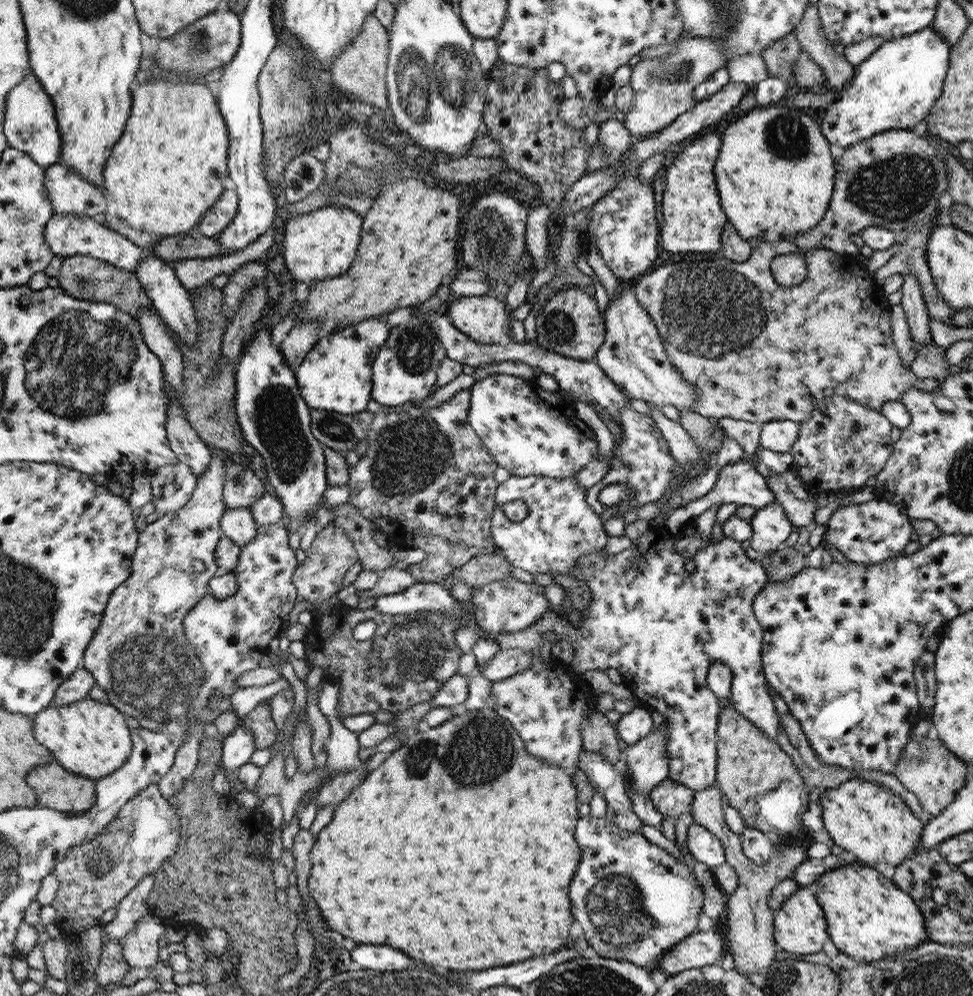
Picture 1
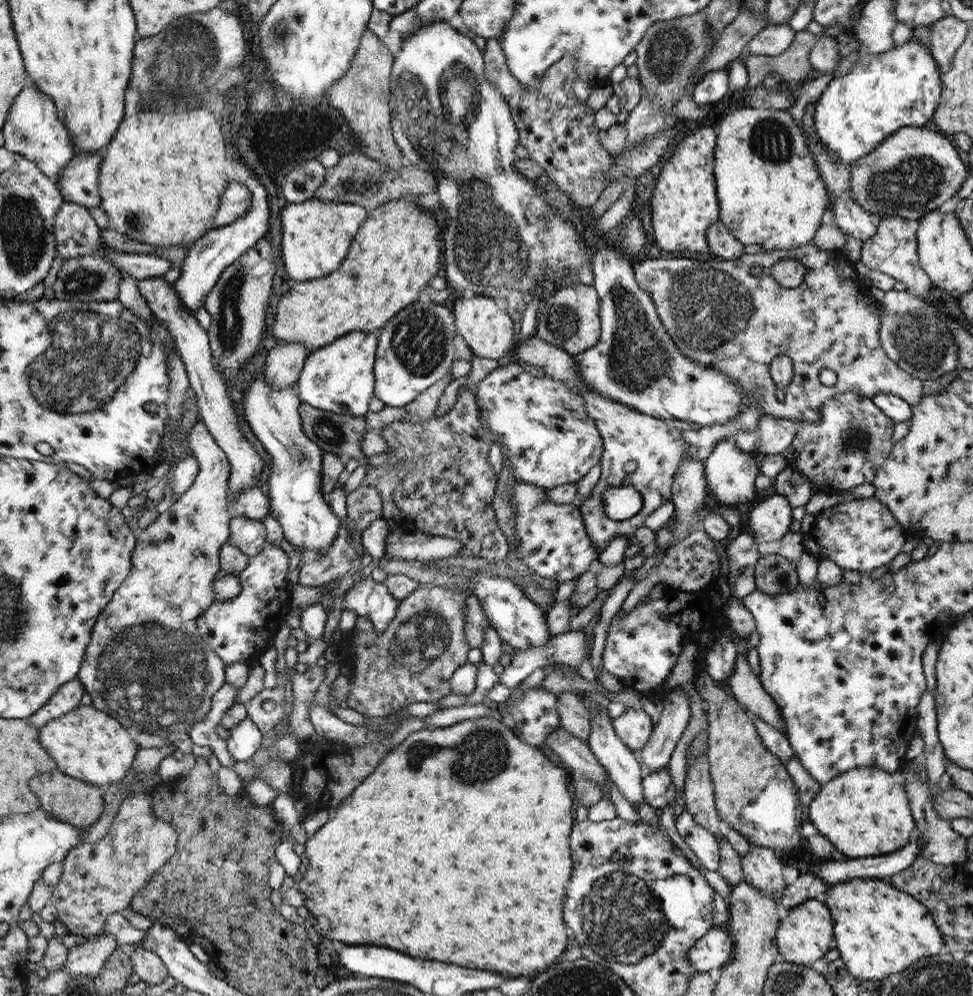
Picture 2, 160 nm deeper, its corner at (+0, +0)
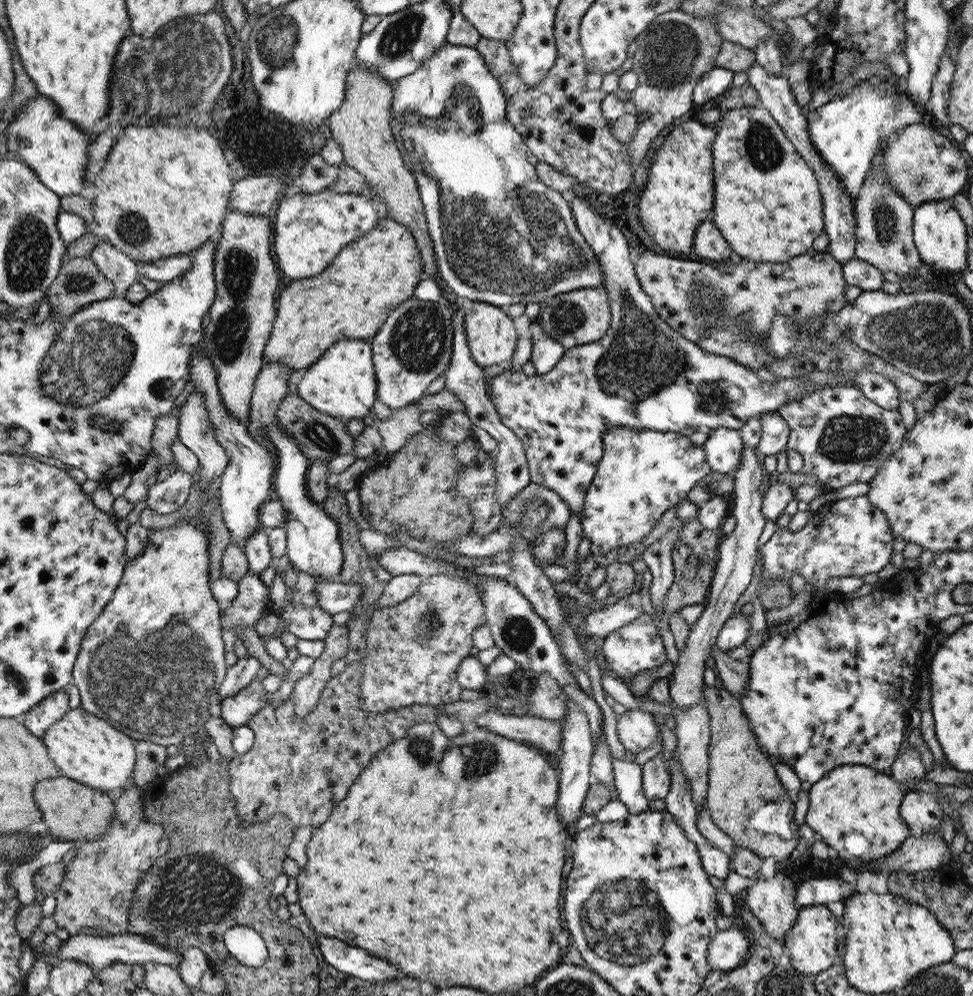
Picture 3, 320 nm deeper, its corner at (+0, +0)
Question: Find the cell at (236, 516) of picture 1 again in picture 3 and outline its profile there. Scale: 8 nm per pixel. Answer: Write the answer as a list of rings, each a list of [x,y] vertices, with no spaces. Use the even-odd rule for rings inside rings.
[[[268,531],[255,532],[240,544],[249,562],[249,572],[267,574],[273,566],[272,547],[269,545]]]

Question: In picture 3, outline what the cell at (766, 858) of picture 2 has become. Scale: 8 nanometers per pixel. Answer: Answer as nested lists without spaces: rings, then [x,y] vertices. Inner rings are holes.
[[[780,871],[770,878],[759,872],[759,876],[752,878],[746,889],[746,906],[761,922],[764,930],[783,944],[797,919],[799,910],[794,902],[794,892],[786,886],[786,877]]]

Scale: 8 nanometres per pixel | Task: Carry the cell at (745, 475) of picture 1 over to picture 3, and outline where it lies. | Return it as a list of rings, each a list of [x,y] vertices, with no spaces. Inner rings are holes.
[[[719,426],[709,430],[704,443],[705,458],[714,472],[734,476],[741,465],[743,442],[740,433],[730,427]]]

